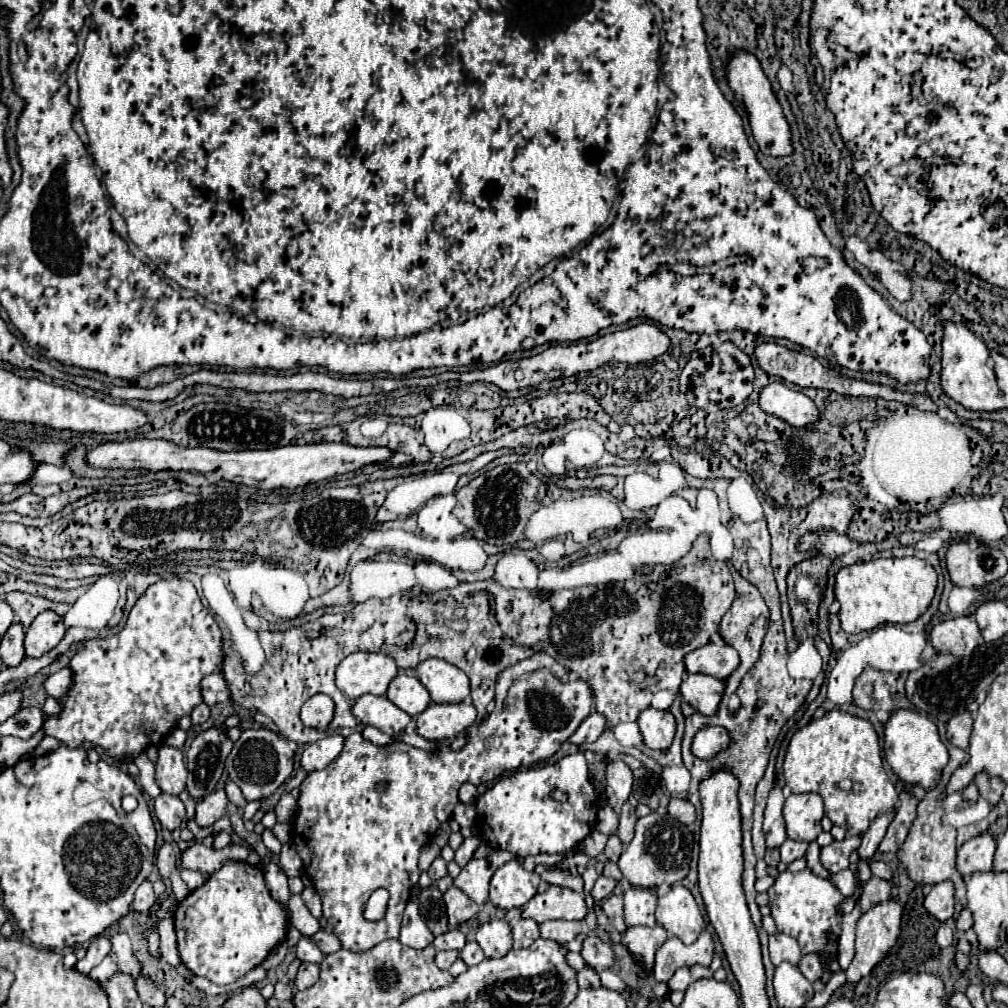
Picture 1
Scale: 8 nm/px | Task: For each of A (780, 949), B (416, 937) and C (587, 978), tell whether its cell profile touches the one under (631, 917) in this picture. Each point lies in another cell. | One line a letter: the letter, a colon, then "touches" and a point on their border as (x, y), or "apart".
A: apart
B: apart
C: apart

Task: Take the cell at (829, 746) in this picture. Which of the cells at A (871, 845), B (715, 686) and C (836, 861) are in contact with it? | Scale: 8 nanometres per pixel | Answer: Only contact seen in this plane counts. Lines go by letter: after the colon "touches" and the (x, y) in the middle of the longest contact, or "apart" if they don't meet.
A: touches (877, 816)
B: apart
C: touches (853, 834)

